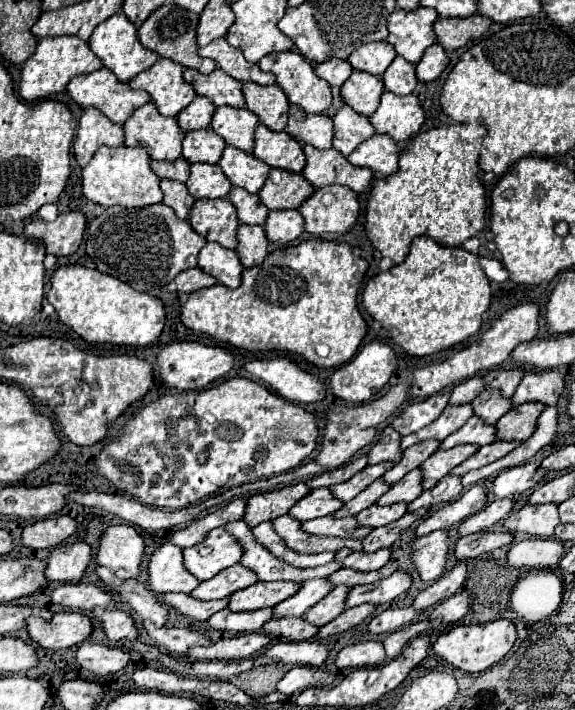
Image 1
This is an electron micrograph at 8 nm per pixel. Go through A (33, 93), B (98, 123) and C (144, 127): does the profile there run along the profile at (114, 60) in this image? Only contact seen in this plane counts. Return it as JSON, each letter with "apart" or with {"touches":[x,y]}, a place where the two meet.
{"A":{"touches":[95,53]},"B":"apart","C":"apart"}

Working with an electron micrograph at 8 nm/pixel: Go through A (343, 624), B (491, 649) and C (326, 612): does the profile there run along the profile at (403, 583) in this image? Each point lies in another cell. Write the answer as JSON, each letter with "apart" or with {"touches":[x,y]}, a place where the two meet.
{"A":{"touches":[361,604]},"B":"apart","C":{"touches":[345,598]}}

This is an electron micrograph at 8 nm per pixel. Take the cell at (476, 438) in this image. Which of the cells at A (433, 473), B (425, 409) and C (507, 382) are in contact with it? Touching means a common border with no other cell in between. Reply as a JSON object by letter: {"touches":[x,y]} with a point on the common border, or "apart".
{"A":{"touches":[458,445]},"B":"apart","C":"apart"}

